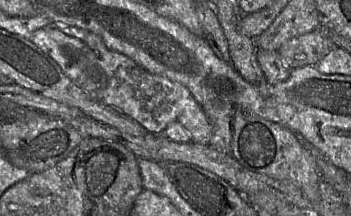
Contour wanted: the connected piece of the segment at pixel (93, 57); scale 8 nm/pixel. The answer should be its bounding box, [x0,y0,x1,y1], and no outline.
[30,21,211,145]

